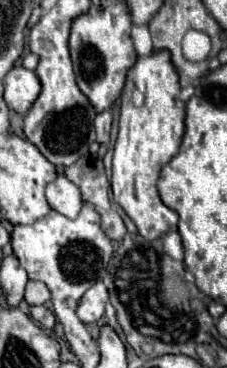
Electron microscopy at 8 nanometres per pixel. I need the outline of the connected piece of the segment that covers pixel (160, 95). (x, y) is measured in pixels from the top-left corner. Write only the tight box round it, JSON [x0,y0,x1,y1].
[113,54,185,240]

